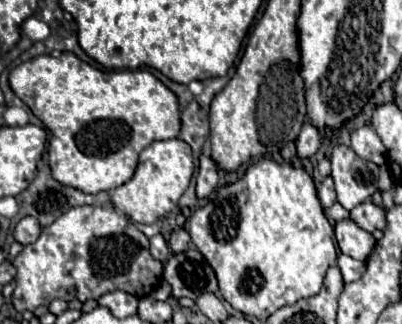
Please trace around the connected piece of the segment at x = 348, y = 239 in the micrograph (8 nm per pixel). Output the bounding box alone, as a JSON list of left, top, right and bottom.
[336,217,376,261]

